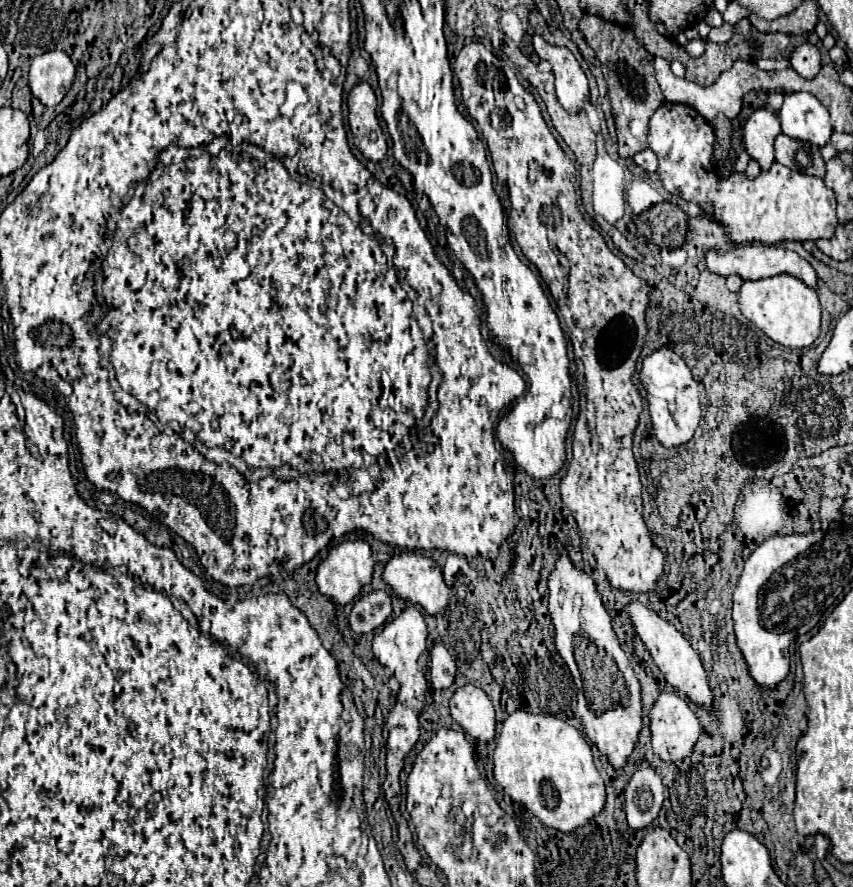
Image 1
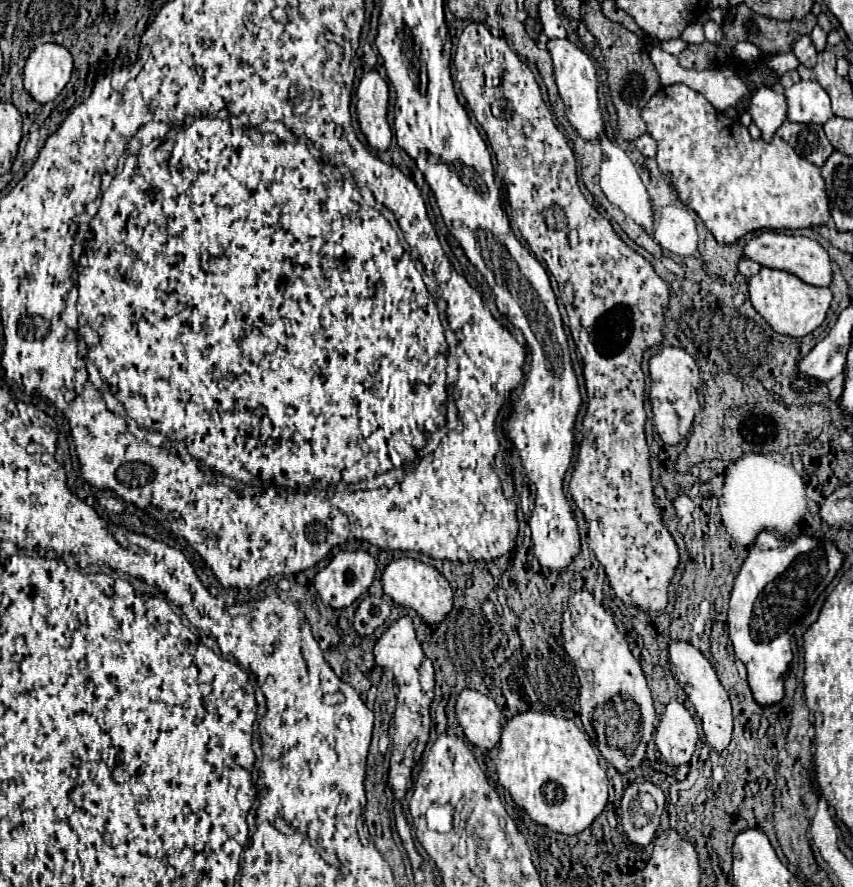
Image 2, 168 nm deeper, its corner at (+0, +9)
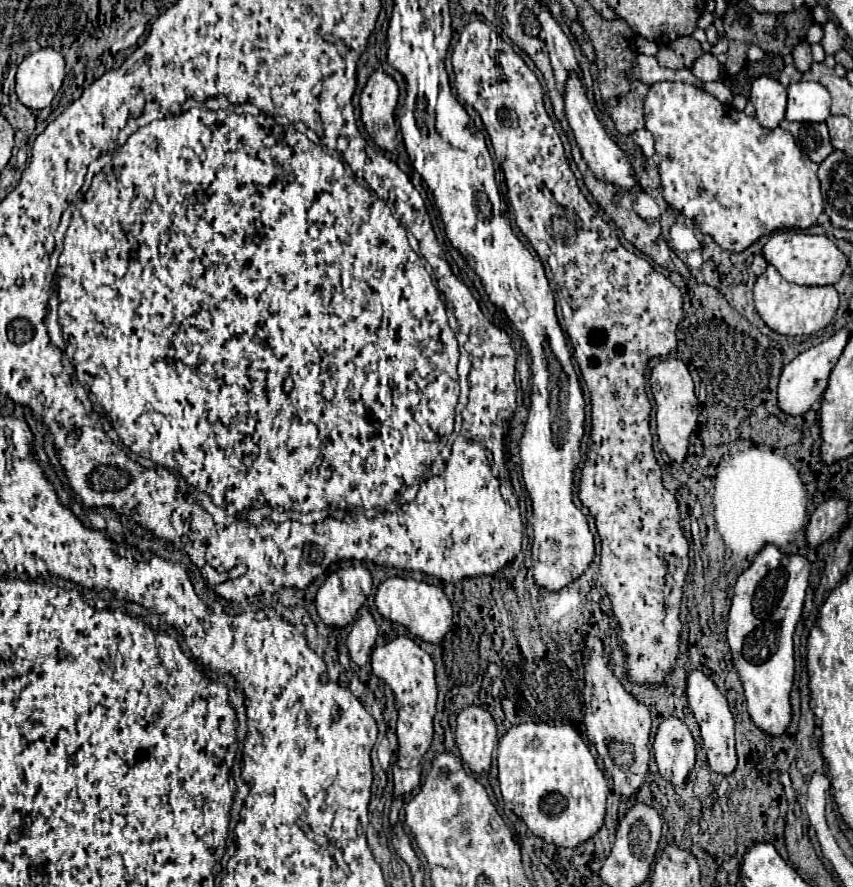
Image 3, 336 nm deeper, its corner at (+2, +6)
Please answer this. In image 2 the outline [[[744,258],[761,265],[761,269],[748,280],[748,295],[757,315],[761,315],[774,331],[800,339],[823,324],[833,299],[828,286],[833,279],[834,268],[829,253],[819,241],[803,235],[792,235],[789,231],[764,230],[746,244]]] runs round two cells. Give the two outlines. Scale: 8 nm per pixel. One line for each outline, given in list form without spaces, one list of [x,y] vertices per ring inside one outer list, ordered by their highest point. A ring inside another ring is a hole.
[[[764,230],[746,244],[744,258],[752,259],[763,267],[792,273],[801,281],[816,287],[828,287],[833,279],[832,260],[821,243],[807,236],[792,235],[789,231]]]
[[[761,266],[748,283],[748,295],[757,315],[761,315],[777,333],[796,339],[809,335],[823,324],[833,299],[828,287],[808,285],[792,273],[770,267]]]

